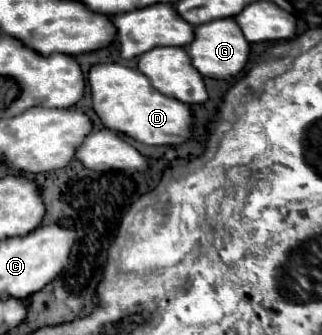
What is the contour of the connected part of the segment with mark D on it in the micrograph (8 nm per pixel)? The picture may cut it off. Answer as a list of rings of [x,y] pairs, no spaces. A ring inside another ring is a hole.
[[[117,62],[93,64],[87,82],[91,88],[93,110],[109,130],[127,134],[129,138],[141,144],[157,144],[157,146],[181,144],[191,136],[193,116],[189,106],[161,94],[139,70],[121,66]]]

